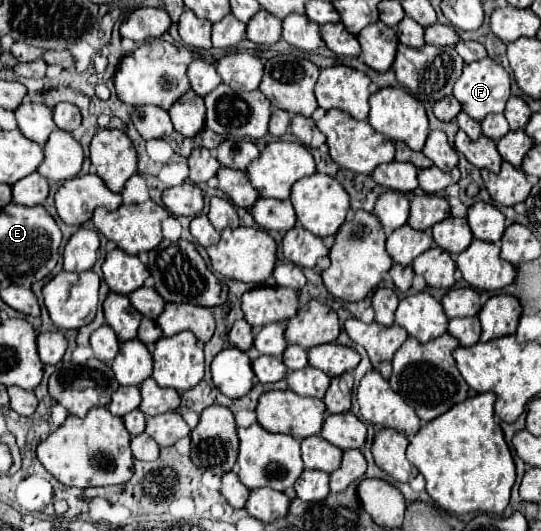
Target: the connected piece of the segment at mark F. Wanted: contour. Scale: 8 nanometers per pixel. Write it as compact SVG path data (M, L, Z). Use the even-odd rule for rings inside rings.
M487 57L463 67L463 75L455 83L453 95L469 117L483 121L491 113L503 113L511 97L509 85L509 73Z

